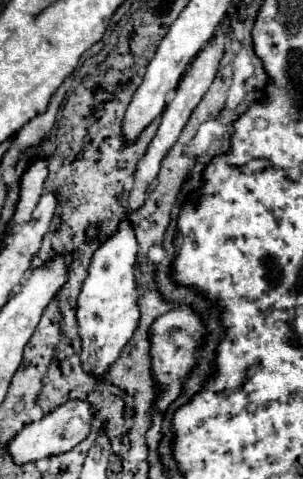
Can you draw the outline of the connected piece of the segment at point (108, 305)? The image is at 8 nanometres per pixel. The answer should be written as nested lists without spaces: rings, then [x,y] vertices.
[[[122,222],[118,232],[106,240],[92,256],[88,278],[78,298],[78,324],[82,338],[82,366],[98,378],[106,376],[108,366],[132,338],[140,308],[136,300],[136,236],[130,222]]]

